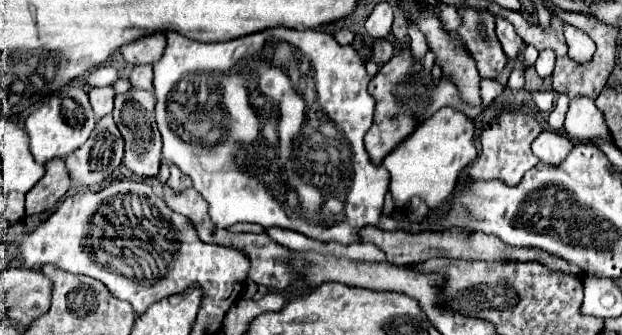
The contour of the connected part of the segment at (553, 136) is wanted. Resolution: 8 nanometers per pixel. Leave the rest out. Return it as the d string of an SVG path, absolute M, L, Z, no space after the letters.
M550 130L540 132L540 136L532 142L532 152L546 164L564 162L566 154L570 154L572 148L574 148L574 142L570 138Z

